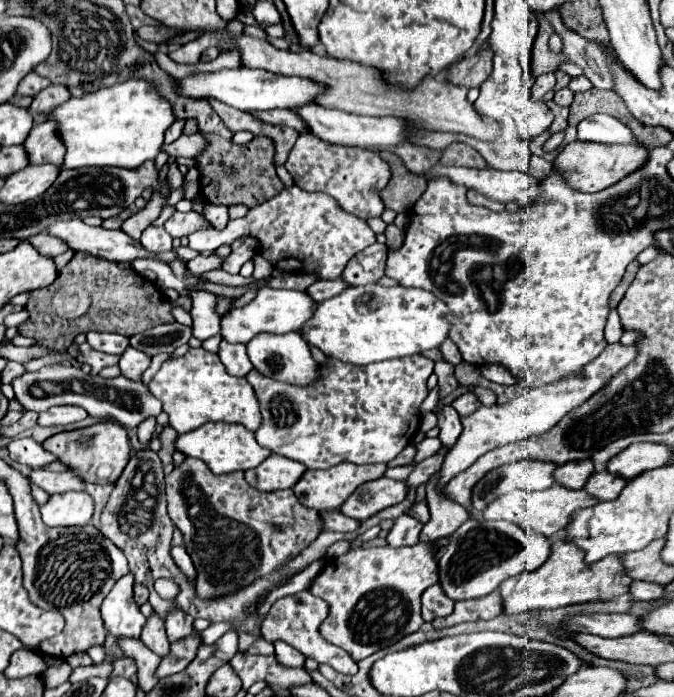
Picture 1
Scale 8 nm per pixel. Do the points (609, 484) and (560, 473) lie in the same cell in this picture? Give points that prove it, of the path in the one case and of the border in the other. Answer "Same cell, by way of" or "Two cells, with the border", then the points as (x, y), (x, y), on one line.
Two cells, with the border (584, 489), (585, 483), (587, 483), (589, 477), (591, 477), (591, 475), (593, 475), (594, 472)

